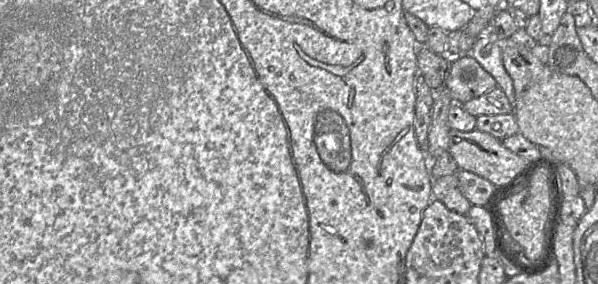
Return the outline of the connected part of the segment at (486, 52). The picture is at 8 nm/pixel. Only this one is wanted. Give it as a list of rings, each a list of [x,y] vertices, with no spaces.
[[[482,34],[477,38],[475,44],[470,49],[469,56],[476,59],[479,64],[494,77],[498,87],[504,91],[514,107],[515,91],[513,81],[503,65],[503,46],[499,45],[499,43],[494,43],[497,39],[496,34],[490,37],[488,34]]]

